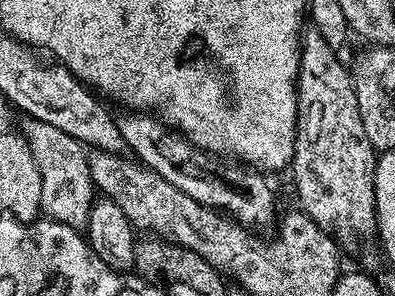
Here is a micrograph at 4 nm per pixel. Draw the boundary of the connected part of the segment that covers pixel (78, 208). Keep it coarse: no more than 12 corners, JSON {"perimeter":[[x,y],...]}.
{"perimeter":[[24,119],[22,136],[41,176],[40,209],[82,229],[97,189],[88,151]]}

